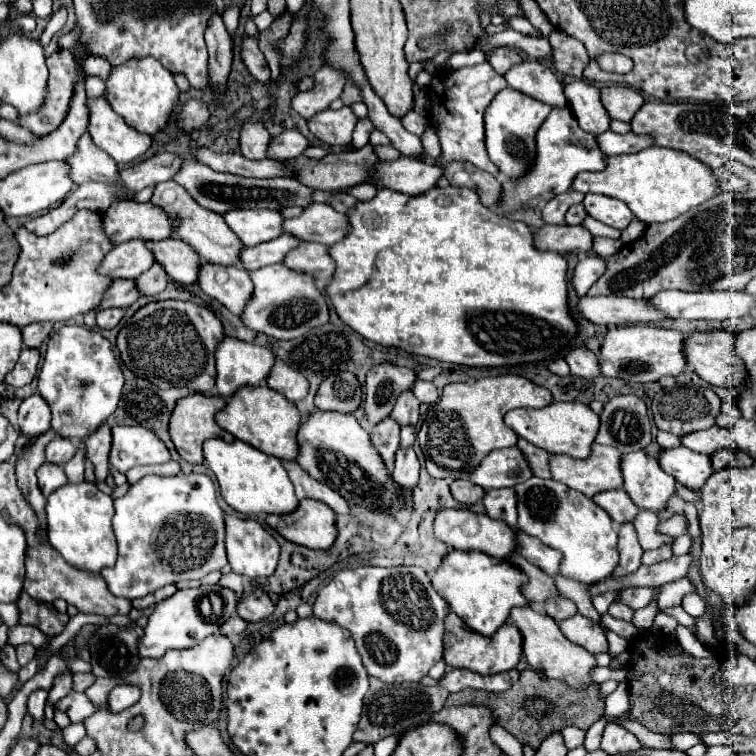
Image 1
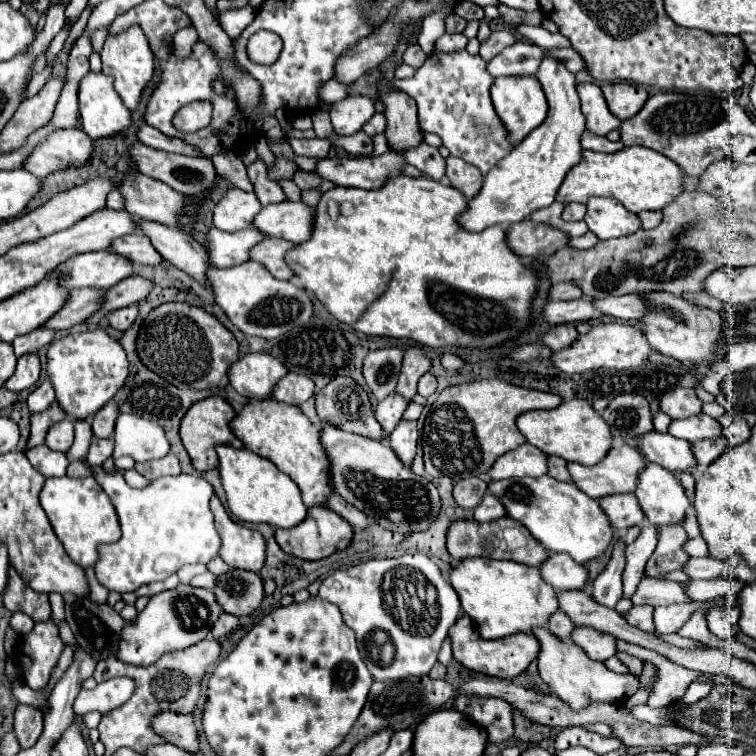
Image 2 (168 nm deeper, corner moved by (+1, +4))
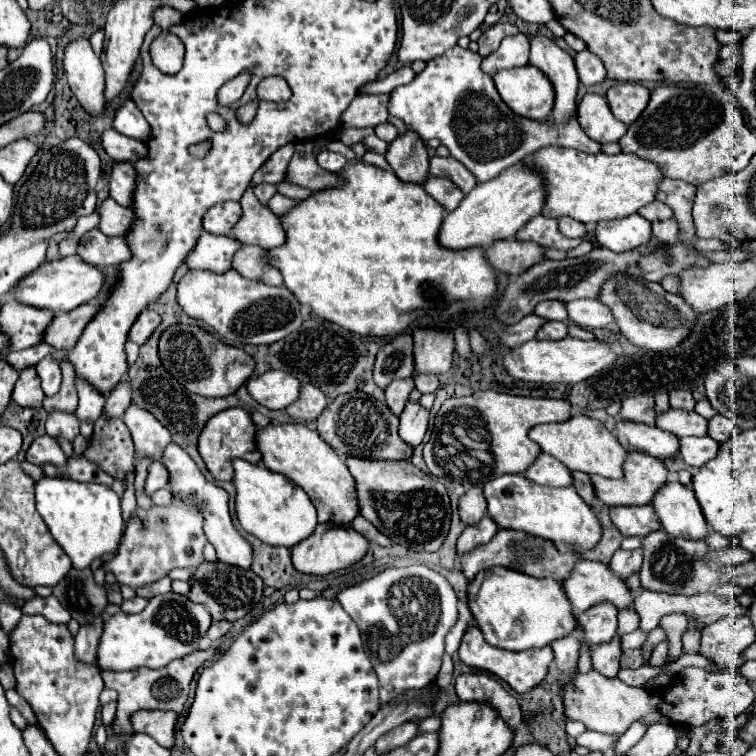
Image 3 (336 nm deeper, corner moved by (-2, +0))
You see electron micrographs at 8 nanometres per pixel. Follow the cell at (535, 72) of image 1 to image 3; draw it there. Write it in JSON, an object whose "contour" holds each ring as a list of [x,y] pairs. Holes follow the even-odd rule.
{"contour":[[[515,34],[503,38],[501,46],[497,52],[491,52],[491,56],[483,58],[483,72],[495,74],[501,68],[515,68],[515,66],[525,66],[529,62],[529,38],[525,34]]]}

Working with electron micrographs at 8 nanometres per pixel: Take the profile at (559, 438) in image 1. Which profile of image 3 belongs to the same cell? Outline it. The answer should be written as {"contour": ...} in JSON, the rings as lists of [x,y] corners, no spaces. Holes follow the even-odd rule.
{"contour":[[[577,414],[567,422],[559,424],[541,424],[529,432],[529,438],[541,446],[543,452],[555,456],[569,470],[579,470],[585,474],[599,474],[605,478],[623,478],[623,464],[627,460],[627,452],[621,448],[617,438],[593,418]]]}

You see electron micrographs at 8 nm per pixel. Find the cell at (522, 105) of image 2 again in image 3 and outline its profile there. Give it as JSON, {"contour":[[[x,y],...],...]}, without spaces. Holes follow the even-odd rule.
{"contour":[[[527,64],[523,68],[509,68],[495,72],[493,82],[503,102],[521,116],[535,120],[547,120],[553,112],[555,90],[551,80],[539,72],[539,68]]]}

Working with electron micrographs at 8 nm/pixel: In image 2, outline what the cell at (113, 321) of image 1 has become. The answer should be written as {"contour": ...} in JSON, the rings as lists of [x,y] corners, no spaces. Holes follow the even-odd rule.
{"contour":[[[128,306],[128,308],[120,308],[120,310],[116,310],[116,312],[110,312],[108,316],[106,316],[106,320],[108,320],[108,324],[114,328],[114,330],[126,330],[132,322],[134,322],[134,318],[138,316],[138,308],[136,306]]]}

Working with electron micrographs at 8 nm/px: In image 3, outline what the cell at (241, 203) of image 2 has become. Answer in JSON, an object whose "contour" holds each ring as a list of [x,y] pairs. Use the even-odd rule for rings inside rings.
{"contour":[[[239,202],[215,204],[203,216],[203,230],[211,234],[229,234],[239,218],[241,218]]]}

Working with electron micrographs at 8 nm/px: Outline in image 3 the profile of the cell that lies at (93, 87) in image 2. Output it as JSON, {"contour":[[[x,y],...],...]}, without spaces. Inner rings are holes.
{"contour":[[[87,38],[69,40],[63,54],[63,70],[79,104],[89,114],[103,114],[103,66],[101,58],[93,52]]]}

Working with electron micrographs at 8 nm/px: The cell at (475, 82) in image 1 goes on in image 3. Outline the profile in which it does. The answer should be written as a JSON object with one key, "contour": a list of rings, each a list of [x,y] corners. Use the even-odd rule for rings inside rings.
{"contour":[[[455,46],[443,56],[427,62],[425,70],[415,76],[407,86],[391,92],[389,114],[403,120],[409,130],[415,130],[421,140],[439,138],[455,160],[459,160],[477,182],[487,182],[499,176],[509,166],[521,162],[525,156],[543,146],[567,146],[587,154],[601,152],[601,144],[591,140],[579,126],[577,118],[565,122],[531,120],[511,112],[501,100],[493,78],[481,70],[481,56],[469,48]]]}

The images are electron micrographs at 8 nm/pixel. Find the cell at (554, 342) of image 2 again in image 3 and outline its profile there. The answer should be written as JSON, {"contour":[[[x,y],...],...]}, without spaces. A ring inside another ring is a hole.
{"contour":[[[545,322],[537,332],[537,340],[563,340],[567,336],[567,322]]]}

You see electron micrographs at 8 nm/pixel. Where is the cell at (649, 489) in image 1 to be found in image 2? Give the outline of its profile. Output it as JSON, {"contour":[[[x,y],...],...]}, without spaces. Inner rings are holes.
{"contour":[[[646,462],[646,466],[642,468],[634,494],[644,516],[654,526],[680,524],[686,508],[690,506],[684,488],[676,480],[676,476],[666,468],[650,462]]]}

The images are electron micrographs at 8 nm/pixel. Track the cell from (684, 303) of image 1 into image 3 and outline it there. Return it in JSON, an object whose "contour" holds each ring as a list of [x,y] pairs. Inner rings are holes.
{"contour":[[[573,300],[565,304],[569,320],[581,328],[605,328],[615,320],[599,300]]]}

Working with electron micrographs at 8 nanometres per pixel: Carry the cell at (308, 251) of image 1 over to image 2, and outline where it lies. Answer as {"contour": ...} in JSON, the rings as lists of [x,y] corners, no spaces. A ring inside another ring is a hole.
{"contour":[[[266,238],[264,242],[260,242],[256,248],[252,248],[250,258],[262,262],[272,276],[280,278],[280,280],[292,280],[294,272],[292,268],[288,268],[286,264],[286,252],[292,250],[296,244],[288,242],[288,240],[280,240],[280,238]]]}

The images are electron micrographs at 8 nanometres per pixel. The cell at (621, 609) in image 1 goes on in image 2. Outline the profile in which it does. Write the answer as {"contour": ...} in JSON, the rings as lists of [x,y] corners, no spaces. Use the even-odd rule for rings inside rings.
{"contour":[[[648,524],[642,528],[640,536],[626,546],[626,570],[624,570],[624,598],[632,598],[638,582],[644,576],[644,566],[648,556],[654,552],[658,542],[658,528]]]}

